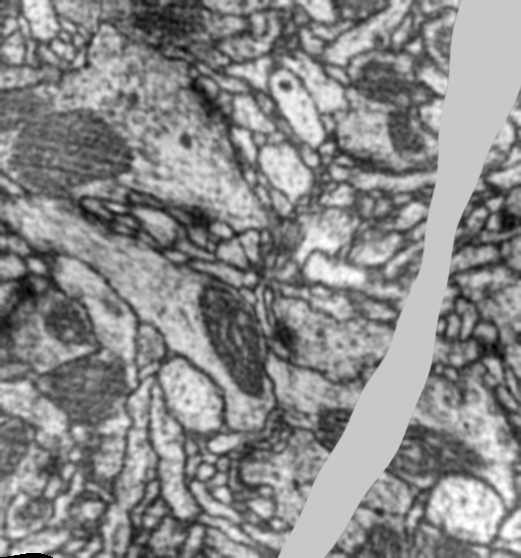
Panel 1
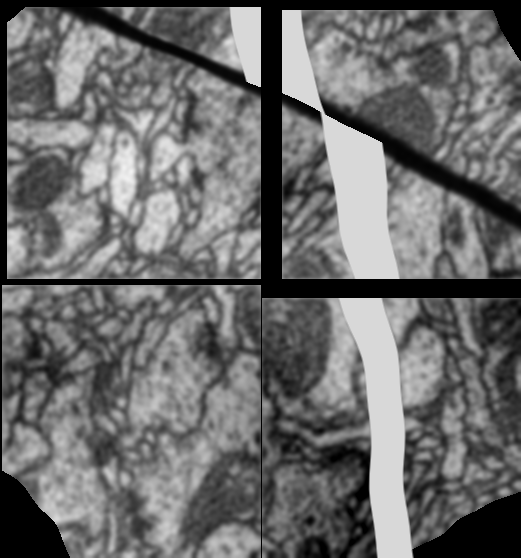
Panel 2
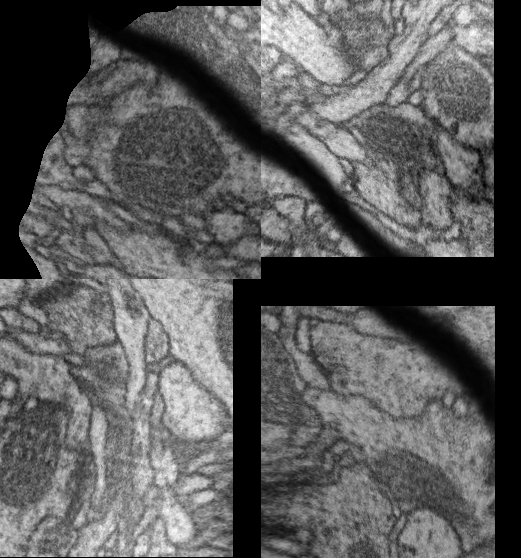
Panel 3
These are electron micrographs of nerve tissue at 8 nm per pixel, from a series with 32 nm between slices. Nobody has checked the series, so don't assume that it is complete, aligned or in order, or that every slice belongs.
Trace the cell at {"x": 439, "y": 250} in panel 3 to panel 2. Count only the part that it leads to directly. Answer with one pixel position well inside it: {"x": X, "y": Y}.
{"x": 16, "y": 302}

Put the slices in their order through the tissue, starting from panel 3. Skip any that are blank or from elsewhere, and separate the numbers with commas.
3, 2, 1

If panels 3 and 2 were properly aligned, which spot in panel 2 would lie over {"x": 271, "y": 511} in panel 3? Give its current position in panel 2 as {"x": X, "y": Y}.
{"x": 360, "y": 474}

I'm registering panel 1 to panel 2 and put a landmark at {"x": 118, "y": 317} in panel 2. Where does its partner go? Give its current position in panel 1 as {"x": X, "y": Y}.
{"x": 349, "y": 251}

